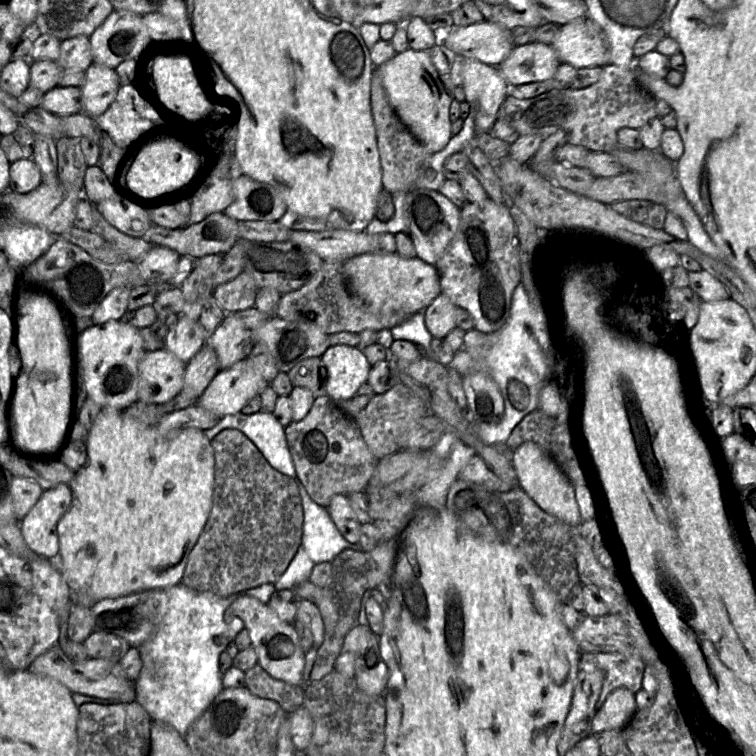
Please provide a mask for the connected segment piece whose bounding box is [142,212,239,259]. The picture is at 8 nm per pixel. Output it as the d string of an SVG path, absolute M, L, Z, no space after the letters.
M216 212L208 215L198 223L175 229L152 224L142 238L154 245L174 249L181 256L189 255L194 259L199 259L209 254L221 254L224 256L239 240L238 221L230 218L224 212Z

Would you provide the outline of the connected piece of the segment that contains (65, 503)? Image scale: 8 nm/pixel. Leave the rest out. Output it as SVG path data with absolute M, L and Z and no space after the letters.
M59 484L44 490L36 504L20 522L22 536L38 556L58 560L57 524L72 502L69 485Z

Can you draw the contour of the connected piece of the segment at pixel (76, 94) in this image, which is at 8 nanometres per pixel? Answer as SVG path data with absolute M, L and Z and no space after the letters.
M56 86L43 95L40 106L58 116L81 113L81 88Z

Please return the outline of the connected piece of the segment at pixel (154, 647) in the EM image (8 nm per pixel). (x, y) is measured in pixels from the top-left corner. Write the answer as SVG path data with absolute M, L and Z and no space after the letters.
M182 583L153 590L159 612L155 633L137 649L142 660L138 692L149 716L173 727L182 736L223 689L218 659L227 644L244 628L236 615L226 616L232 603L242 596L251 596L267 604L275 583L266 583L240 591L229 597L198 592Z

